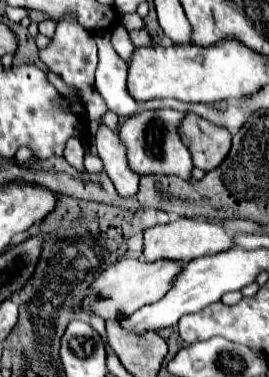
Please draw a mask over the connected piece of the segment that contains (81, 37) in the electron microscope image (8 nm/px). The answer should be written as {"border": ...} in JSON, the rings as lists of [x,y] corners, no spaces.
{"border":[[[64,17],[64,21],[56,23],[56,33],[50,45],[40,49],[40,59],[52,73],[56,73],[68,87],[76,91],[76,97],[84,105],[88,119],[100,119],[108,111],[108,107],[104,105],[104,99],[100,97],[100,93],[96,93],[96,87],[92,85],[92,77],[98,63],[94,37],[86,29],[80,29],[80,25],[72,21],[72,17]]]}

